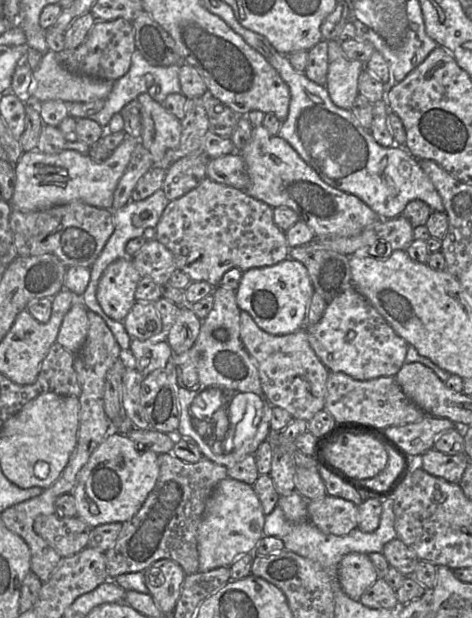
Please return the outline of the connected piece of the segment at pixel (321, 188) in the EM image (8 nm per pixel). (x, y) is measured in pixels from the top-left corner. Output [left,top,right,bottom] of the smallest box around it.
[238,126,381,237]

